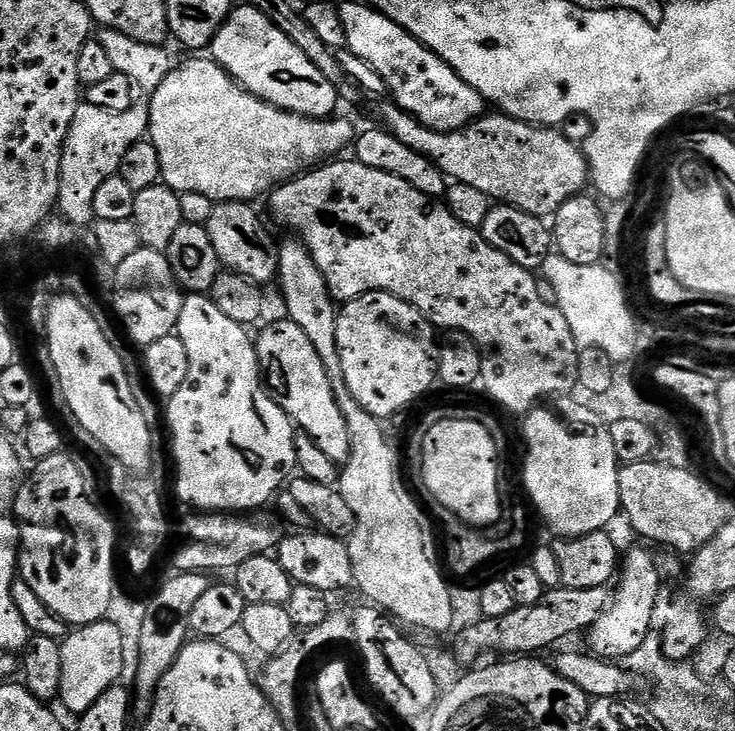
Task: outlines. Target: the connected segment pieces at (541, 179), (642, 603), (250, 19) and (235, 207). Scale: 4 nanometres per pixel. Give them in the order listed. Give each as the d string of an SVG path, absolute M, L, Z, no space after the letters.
M384 103L388 104L380 108L379 123L394 134L398 142L430 158L449 181L474 186L493 202L551 218L562 202L581 195L589 187L588 159L581 145L567 140L555 127L527 124L503 114L485 114L453 132L435 132L409 112L402 111L396 103Z
M644 548L630 549L623 557L622 567L618 572L618 583L615 588L608 611L601 614L598 622L594 622L594 626L588 629L586 633L586 639L588 639L589 644L587 647L595 655L609 662L616 662L629 656L638 646L642 646L644 639L653 631L652 619L656 616L656 603L660 600L660 568L656 565L655 558Z
M233 7L228 21L218 30L210 45L211 59L232 75L233 80L259 100L306 118L327 120L338 105L336 87L302 52L258 9Z
M225 200L216 204L214 214L206 225L210 242L214 242L214 251L221 265L227 271L237 272L258 285L268 286L277 279L280 270L280 250L277 241L272 241L270 233L264 229L258 213L251 203L242 200Z

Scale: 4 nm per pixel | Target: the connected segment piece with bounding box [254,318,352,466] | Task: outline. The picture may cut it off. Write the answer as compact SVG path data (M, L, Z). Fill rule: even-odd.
M281 318L267 324L259 329L260 337L257 335L254 340L263 383L280 409L292 419L293 425L308 435L337 466L343 465L352 455L350 430L346 426L346 418L342 418L342 410L338 410L334 390L330 390L326 366L322 366L318 350L310 346L310 338L302 334L302 329L294 321Z

